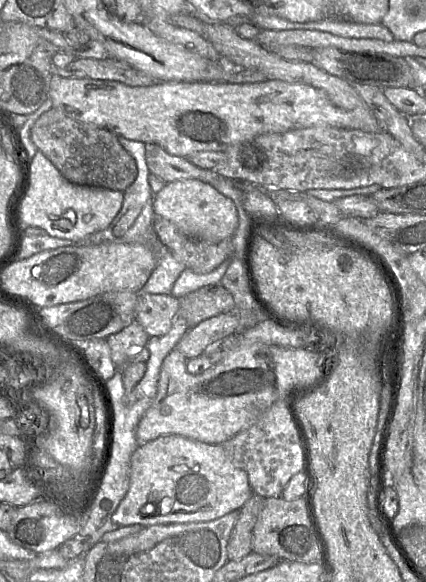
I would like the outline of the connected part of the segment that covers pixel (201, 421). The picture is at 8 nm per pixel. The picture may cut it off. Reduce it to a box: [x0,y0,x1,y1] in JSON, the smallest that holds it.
[137,341,320,444]

